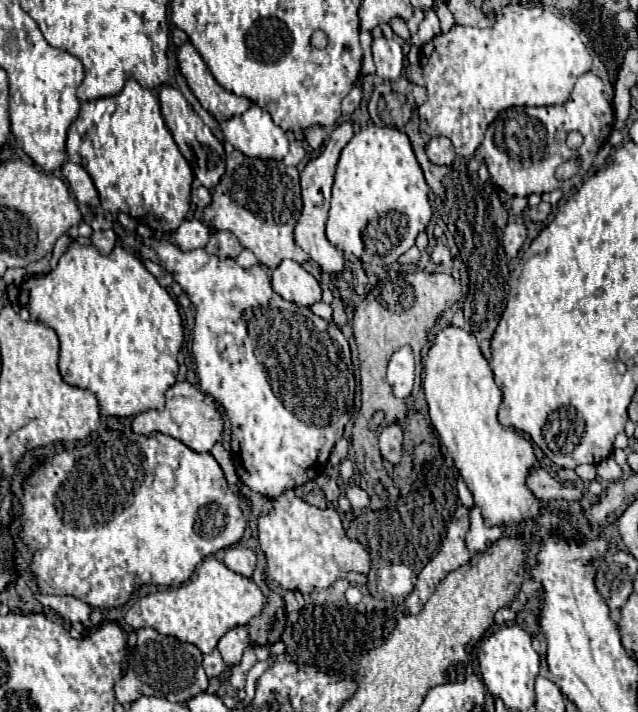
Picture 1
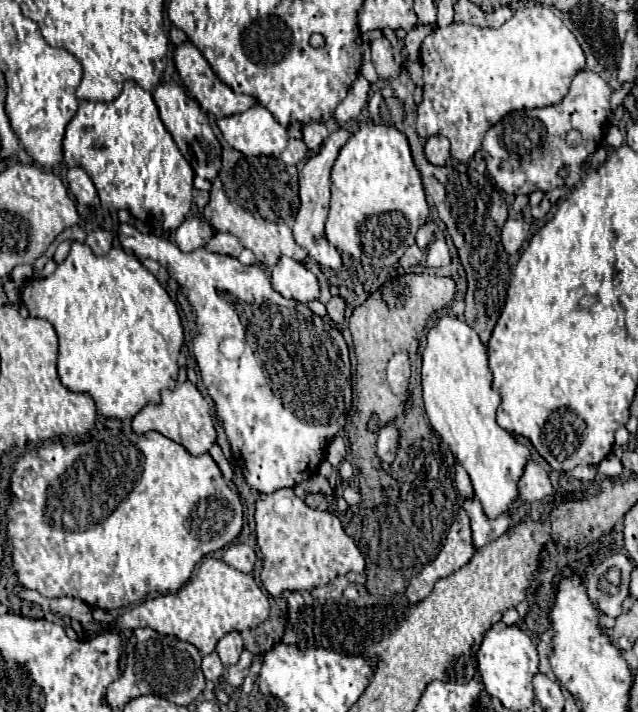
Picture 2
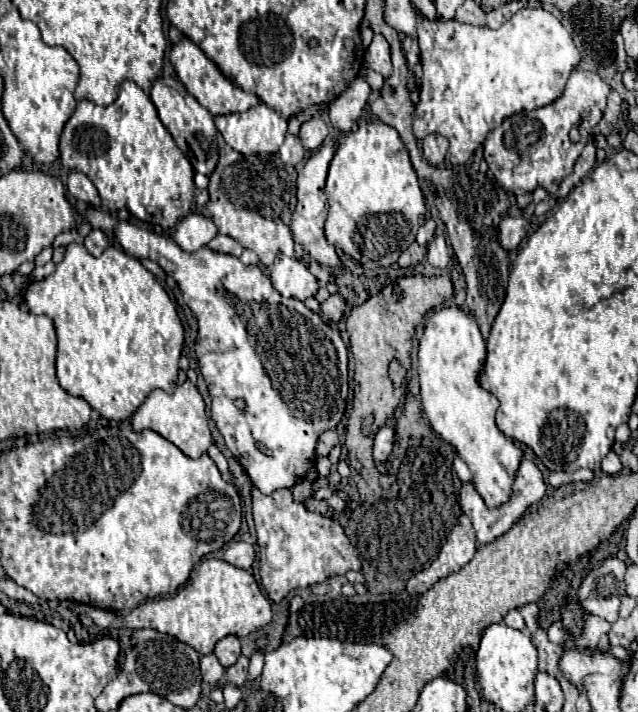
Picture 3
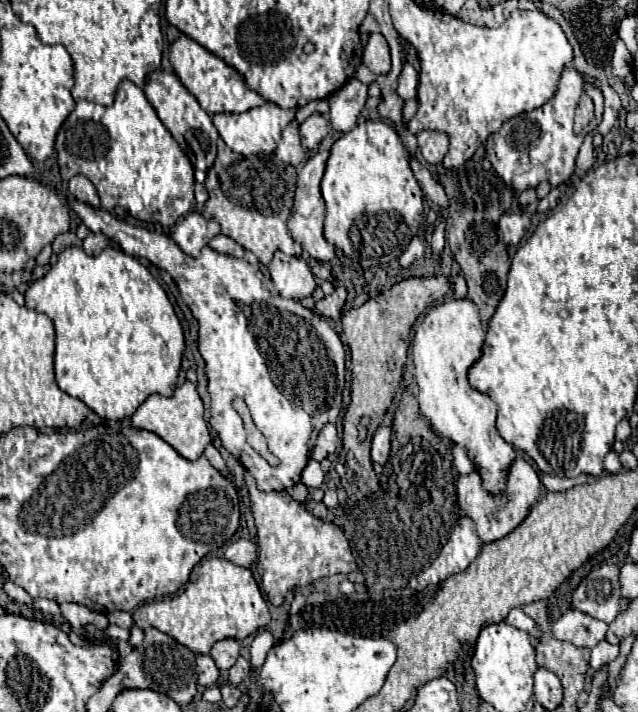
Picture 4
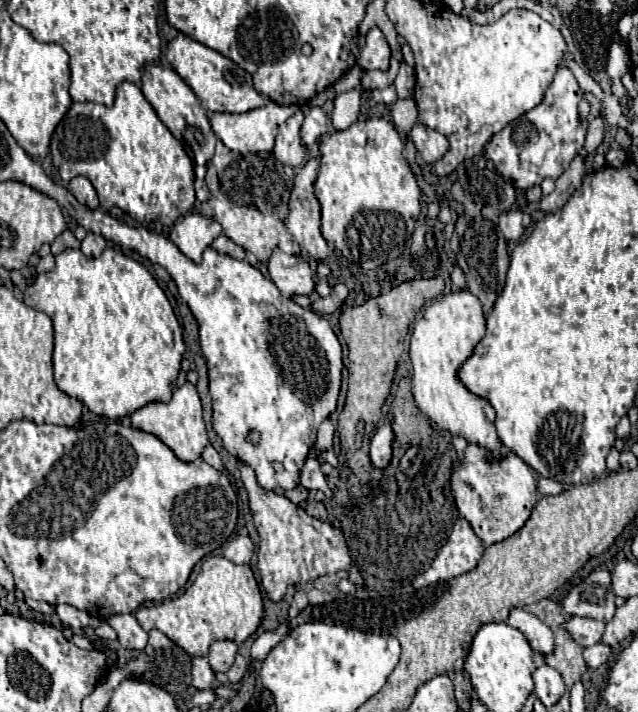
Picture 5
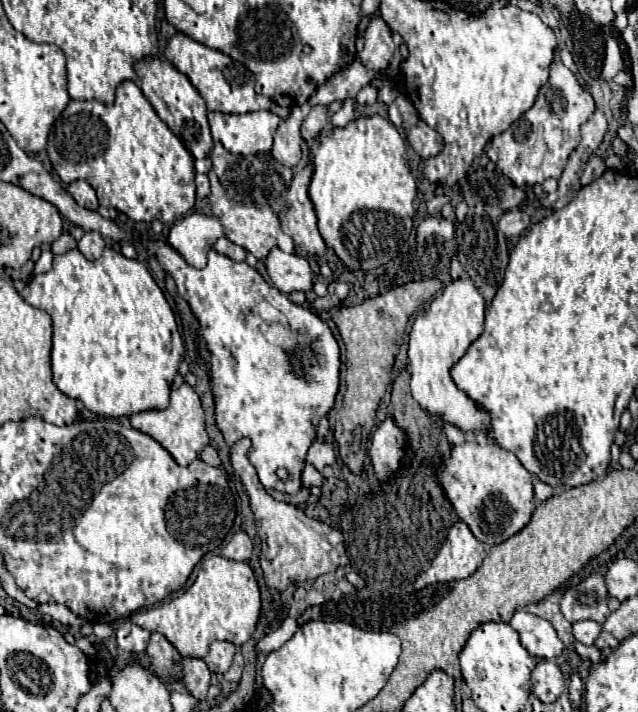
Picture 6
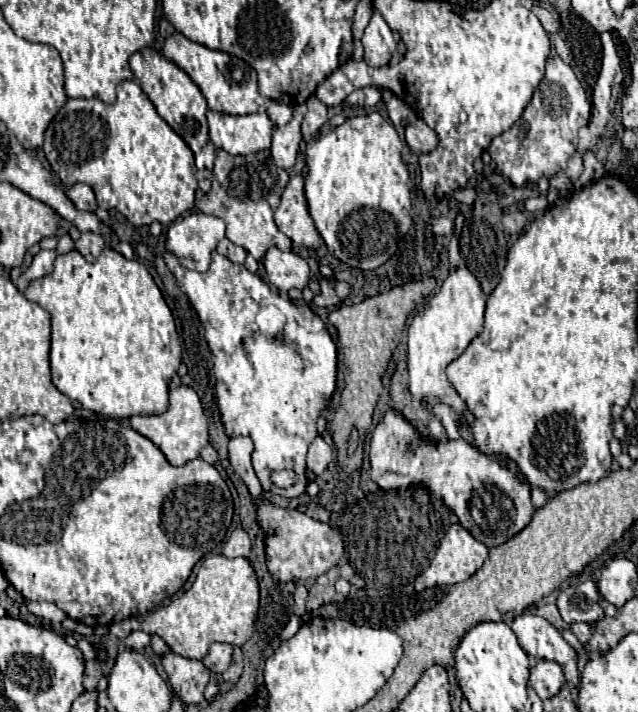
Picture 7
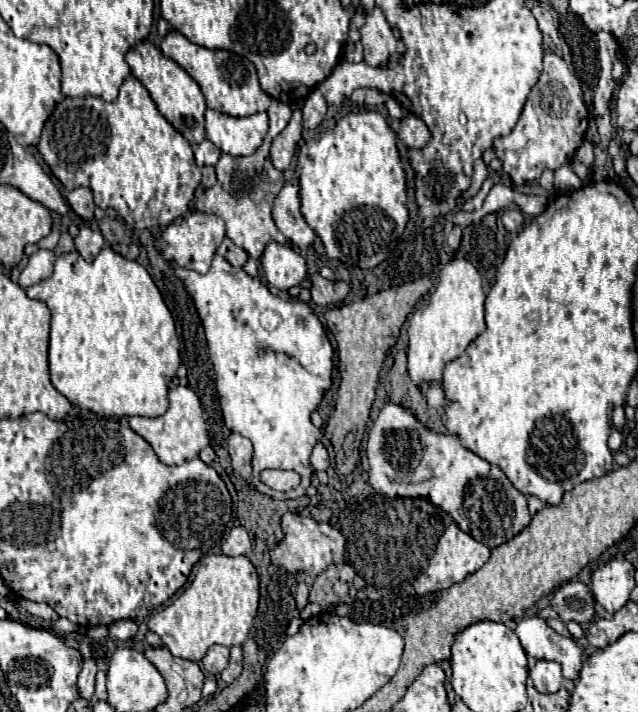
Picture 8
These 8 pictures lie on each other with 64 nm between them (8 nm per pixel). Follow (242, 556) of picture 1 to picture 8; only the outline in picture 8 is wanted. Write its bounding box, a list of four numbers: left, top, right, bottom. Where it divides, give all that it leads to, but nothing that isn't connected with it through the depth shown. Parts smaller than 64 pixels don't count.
[222,526,250,556]

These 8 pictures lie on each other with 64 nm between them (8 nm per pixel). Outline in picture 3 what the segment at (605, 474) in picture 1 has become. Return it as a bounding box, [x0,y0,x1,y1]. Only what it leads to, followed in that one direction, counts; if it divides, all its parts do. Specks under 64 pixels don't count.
[602,452,622,474]

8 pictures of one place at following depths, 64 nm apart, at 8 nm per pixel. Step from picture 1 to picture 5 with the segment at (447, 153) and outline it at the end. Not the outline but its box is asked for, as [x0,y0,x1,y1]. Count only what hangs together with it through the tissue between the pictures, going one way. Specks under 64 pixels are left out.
[410,126,448,164]

